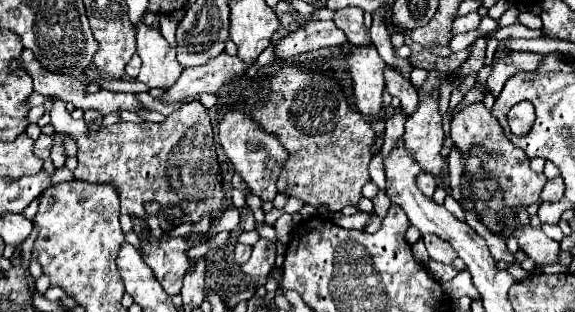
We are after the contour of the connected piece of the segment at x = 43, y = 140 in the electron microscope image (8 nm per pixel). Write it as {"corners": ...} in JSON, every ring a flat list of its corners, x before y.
{"corners":[[40,134,40,138,36,140,36,146,34,146,34,154,44,160,44,168,50,172,54,170,54,164,50,160,52,146,54,146,54,136,50,136,50,134]]}

